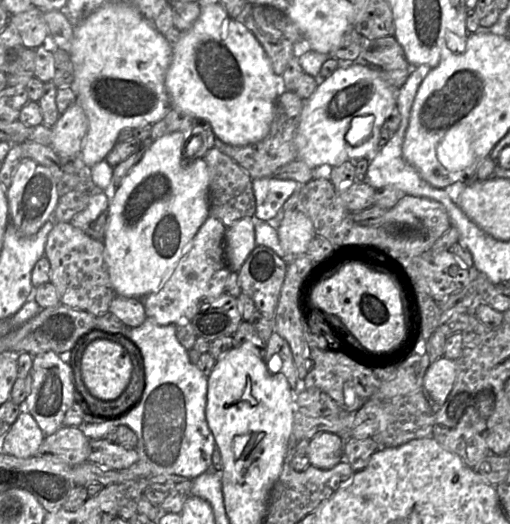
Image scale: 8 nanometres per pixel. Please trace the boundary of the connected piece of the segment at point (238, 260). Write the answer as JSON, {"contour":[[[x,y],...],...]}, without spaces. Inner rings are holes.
{"contour":[[[245,217],[235,222],[231,227],[228,227],[224,238],[224,250],[228,266],[232,272],[238,272],[245,262],[248,255],[256,247],[255,243],[255,224],[261,222],[255,220],[254,217]]]}

